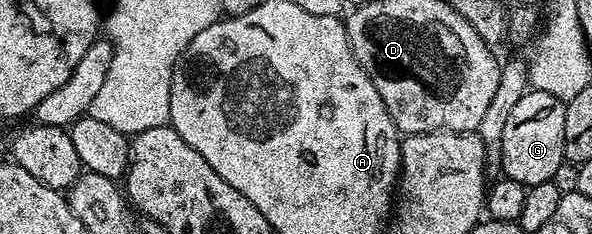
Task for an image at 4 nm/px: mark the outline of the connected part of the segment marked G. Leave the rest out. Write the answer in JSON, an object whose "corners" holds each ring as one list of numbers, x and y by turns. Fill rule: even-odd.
{"corners":[[532,89,524,93,522,99,502,130,502,159,500,167,503,176,523,185,537,185,552,180,558,167,564,164,564,136,566,135,566,104,546,91]]}

